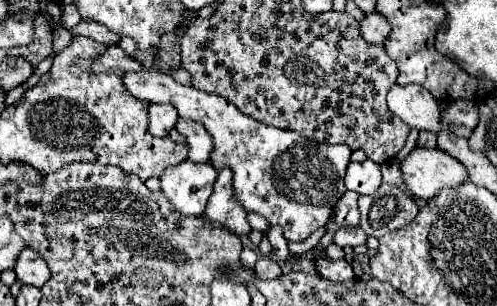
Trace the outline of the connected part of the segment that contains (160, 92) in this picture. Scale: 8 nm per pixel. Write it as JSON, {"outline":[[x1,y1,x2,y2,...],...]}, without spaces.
{"outline":[[142,71,142,73,124,73,124,85,126,89,136,97,144,99,148,103,174,103,178,109,178,115,182,119,200,121,206,131,214,139,214,151,210,157,210,163,216,171,222,171,224,167,232,169,232,187,234,187,234,199,250,213,262,215,270,225,280,225,284,229,284,237,290,241,304,241,310,233,324,227,330,219,330,213,336,205,336,201,344,195,344,171,350,163,352,151,348,145,330,145,330,143,318,143,308,141,296,131,280,131,276,127,270,127,266,123,260,123,248,115,244,115,234,103,228,99,206,93,188,85,176,83,170,75,154,73,154,71]]}

